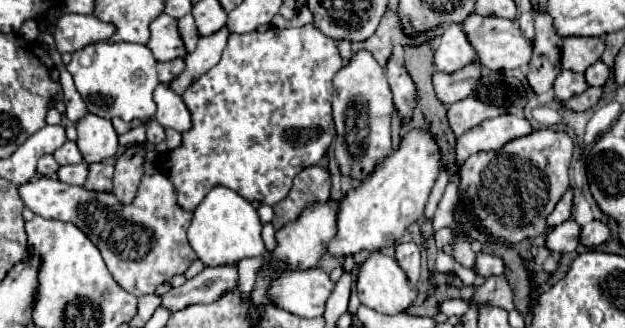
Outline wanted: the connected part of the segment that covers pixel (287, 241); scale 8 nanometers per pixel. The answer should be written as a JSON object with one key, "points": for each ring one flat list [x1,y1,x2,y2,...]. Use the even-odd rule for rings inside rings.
{"points":[[328,200,326,204,308,206,296,222,290,222,282,230,276,232,278,248,272,252,276,262,270,262,270,266,274,266,278,272,282,270,284,264,290,264,296,270,314,268,320,262,320,258,326,254,326,244,334,238,336,214,338,214,338,202,334,202,334,200]]}

